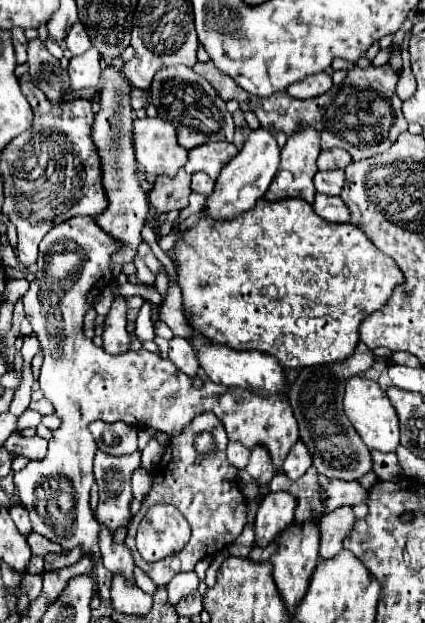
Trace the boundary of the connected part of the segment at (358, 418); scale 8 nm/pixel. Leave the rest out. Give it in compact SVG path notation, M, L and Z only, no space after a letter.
M350 377L346 381L346 393L344 393L344 413L350 419L352 427L358 431L362 441L370 449L378 449L382 453L396 451L400 439L398 439L398 415L394 413L394 407L390 405L386 393L380 389L376 381L368 381L362 377Z

